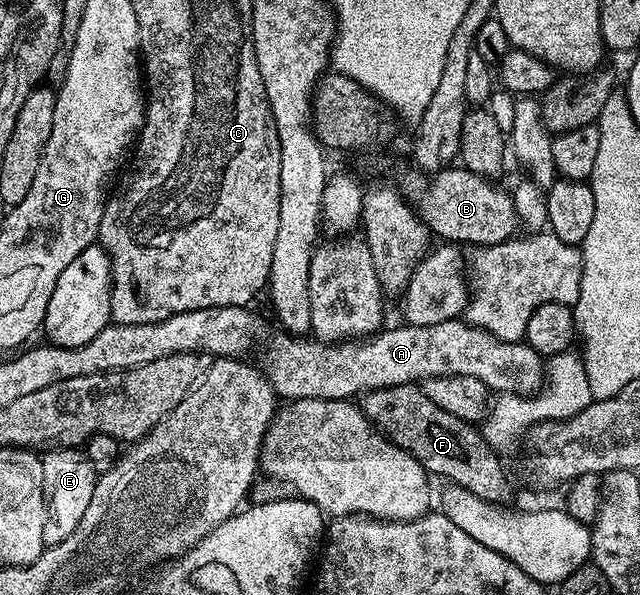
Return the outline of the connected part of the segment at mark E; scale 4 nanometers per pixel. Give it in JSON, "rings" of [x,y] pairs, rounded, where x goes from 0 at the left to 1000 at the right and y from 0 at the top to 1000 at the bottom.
{"rings":[[[123,753],[77,755],[66,768],[66,812],[69,813],[69,871],[66,906],[70,918],[89,916],[122,886],[141,837],[147,832],[150,788],[138,776],[138,766]]]}

